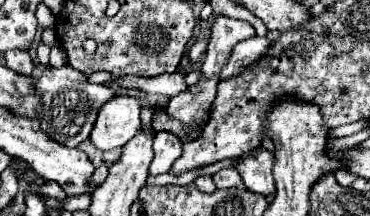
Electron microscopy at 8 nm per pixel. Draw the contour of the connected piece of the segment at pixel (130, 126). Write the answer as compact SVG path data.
M129 96L109 100L97 116L89 140L97 150L113 150L125 146L141 128L141 104Z

